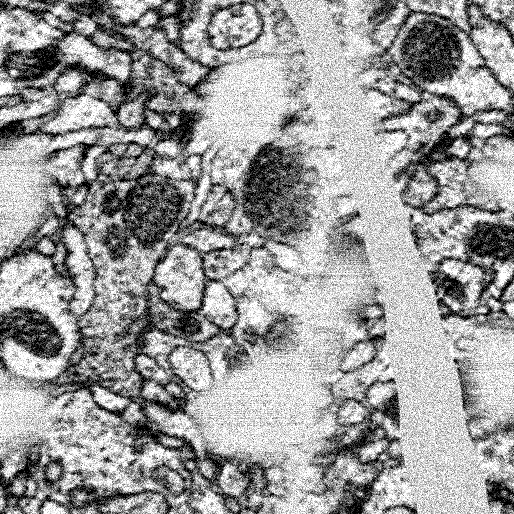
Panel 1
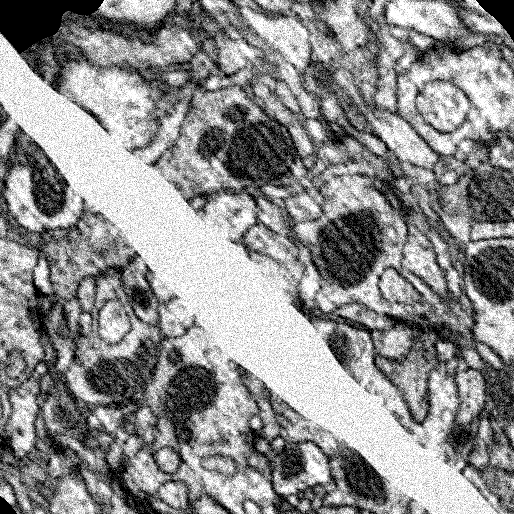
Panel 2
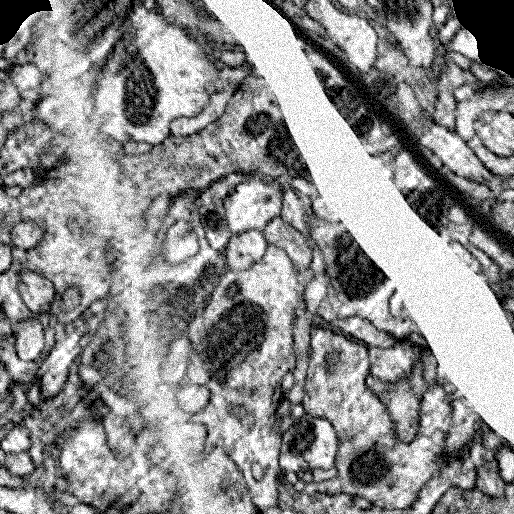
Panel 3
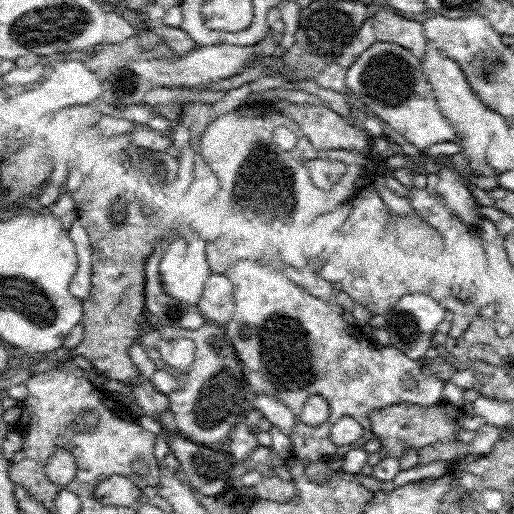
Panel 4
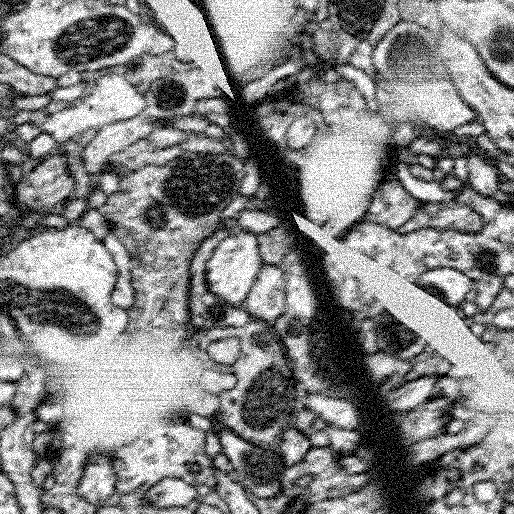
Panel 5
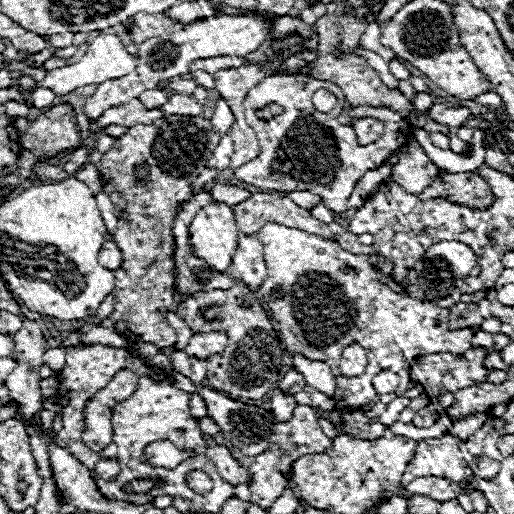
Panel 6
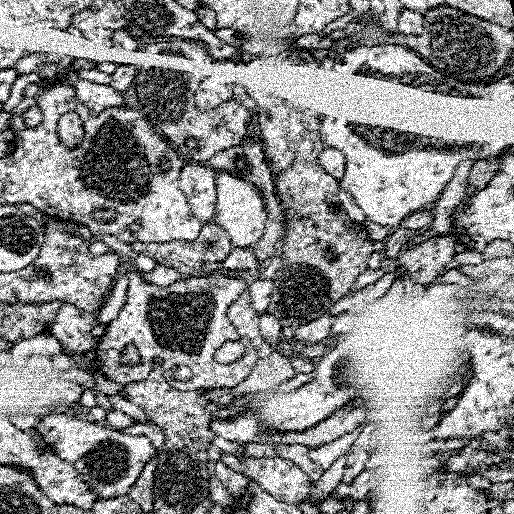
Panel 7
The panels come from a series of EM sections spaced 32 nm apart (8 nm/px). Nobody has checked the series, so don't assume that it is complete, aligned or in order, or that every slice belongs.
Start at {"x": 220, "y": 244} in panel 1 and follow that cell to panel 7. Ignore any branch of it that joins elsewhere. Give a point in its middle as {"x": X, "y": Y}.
{"x": 238, "y": 258}

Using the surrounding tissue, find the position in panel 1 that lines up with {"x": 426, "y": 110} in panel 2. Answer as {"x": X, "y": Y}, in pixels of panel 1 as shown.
{"x": 228, "y": 42}

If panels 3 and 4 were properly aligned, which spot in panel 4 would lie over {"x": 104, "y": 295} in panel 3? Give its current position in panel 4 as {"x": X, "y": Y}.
{"x": 155, "y": 440}

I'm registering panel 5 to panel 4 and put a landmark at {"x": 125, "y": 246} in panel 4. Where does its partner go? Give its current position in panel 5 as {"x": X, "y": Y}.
{"x": 168, "y": 249}

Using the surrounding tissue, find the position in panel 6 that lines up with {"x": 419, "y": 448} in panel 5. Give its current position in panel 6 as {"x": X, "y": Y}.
{"x": 478, "y": 392}

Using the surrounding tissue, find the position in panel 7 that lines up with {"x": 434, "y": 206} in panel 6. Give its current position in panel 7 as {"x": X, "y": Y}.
{"x": 44, "y": 296}

